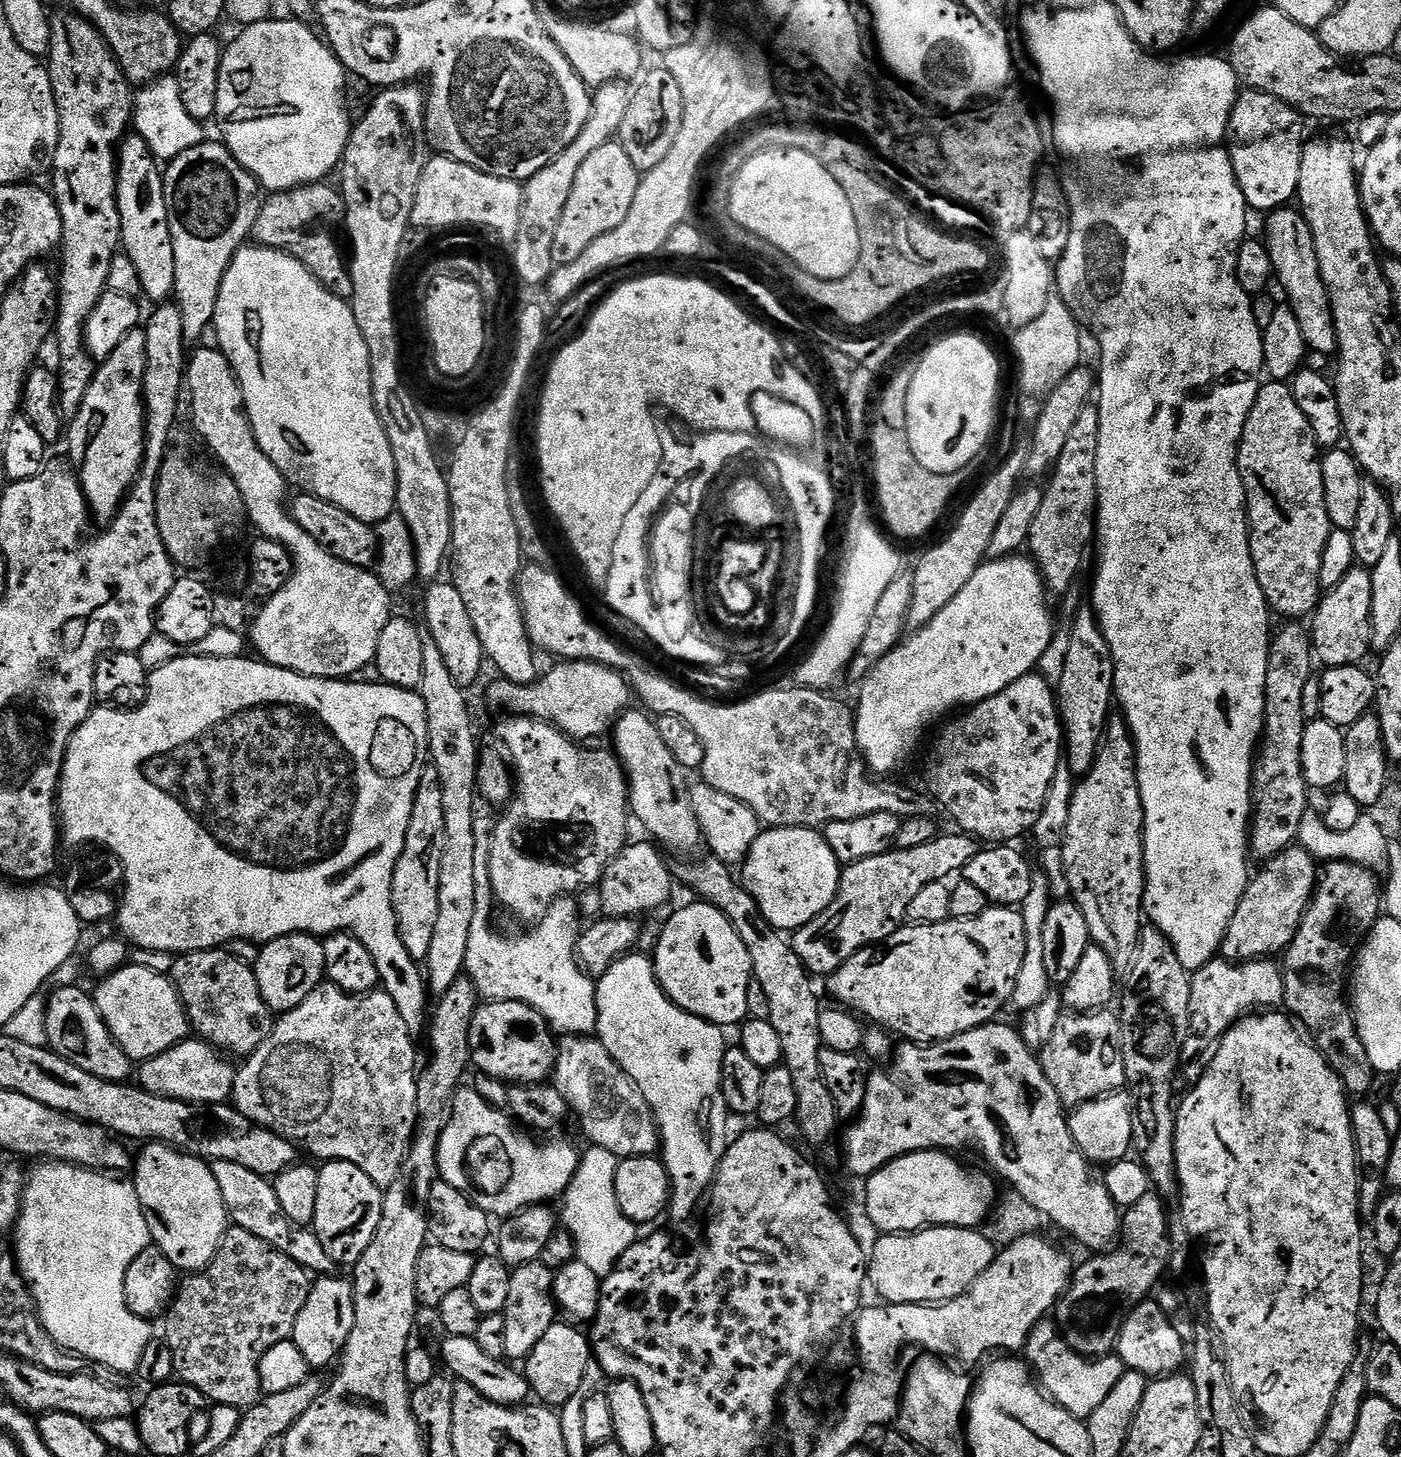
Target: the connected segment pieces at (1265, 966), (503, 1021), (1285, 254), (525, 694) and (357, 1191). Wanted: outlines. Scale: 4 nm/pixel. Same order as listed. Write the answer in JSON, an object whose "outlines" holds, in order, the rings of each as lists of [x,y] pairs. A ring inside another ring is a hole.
{"outlines":[[[[1217,958],[1206,962],[1206,966],[1195,969],[1191,977],[1192,1031],[1184,1044],[1182,1056],[1185,1061],[1194,1059],[1208,1043],[1211,1045],[1219,1041],[1245,1016],[1261,1010],[1276,1010],[1284,1003],[1284,969],[1272,958],[1243,962]]],[[[493,1000],[481,1003],[476,1009],[474,1018],[470,1022],[470,1054],[472,1055],[471,1067],[496,1080],[509,1080],[509,1085],[542,1084],[553,1075],[556,1067],[556,1054],[558,1040],[549,1031],[548,1019],[529,1004],[514,1002],[513,1000]]],[[[1295,215],[1282,216],[1273,222],[1272,229],[1268,232],[1268,240],[1266,239],[1270,262],[1276,271],[1279,287],[1281,284],[1288,295],[1287,307],[1292,309],[1294,318],[1298,318],[1298,327],[1302,330],[1302,338],[1308,343],[1309,353],[1317,352],[1320,356],[1328,356],[1332,352],[1333,355],[1337,346],[1332,303],[1318,270],[1318,254],[1314,238],[1310,234],[1310,226],[1303,215]]],[[[566,660],[553,664],[556,665],[531,685],[496,678],[488,688],[489,702],[511,715],[533,715],[538,720],[547,720],[559,732],[577,742],[588,742],[584,740],[592,740],[604,731],[605,735],[629,711],[631,704],[628,703],[634,700],[632,689],[619,672],[589,660]]],[[[345,1160],[321,1163],[319,1170],[318,1202],[310,1227],[325,1247],[326,1254],[330,1254],[333,1265],[355,1266],[362,1254],[366,1254],[366,1246],[374,1242],[374,1234],[378,1234],[384,1213],[385,1189],[379,1188],[370,1174]]]]}

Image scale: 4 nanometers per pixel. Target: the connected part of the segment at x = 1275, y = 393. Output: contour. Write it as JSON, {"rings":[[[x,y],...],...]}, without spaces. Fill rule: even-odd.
{"rings":[[[1284,382],[1265,383],[1242,430],[1236,461],[1248,503],[1248,541],[1254,570],[1258,574],[1258,586],[1262,586],[1269,609],[1275,615],[1277,612],[1280,616],[1288,616],[1284,618],[1292,622],[1311,617],[1322,599],[1320,571],[1323,554],[1334,529],[1326,510],[1321,459],[1322,449],[1316,443],[1314,430],[1310,430],[1310,422],[1306,422],[1306,414],[1302,414],[1289,385]]]}

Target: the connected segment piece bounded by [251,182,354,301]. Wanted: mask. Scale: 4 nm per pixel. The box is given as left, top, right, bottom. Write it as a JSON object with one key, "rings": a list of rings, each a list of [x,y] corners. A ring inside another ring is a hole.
{"rings":[[[321,182],[319,184],[303,184],[300,188],[292,188],[289,192],[273,192],[261,203],[260,213],[252,227],[251,239],[261,248],[273,248],[279,252],[285,252],[287,256],[293,256],[318,283],[326,288],[331,288],[332,293],[338,298],[349,301],[354,294],[354,287],[351,281],[351,274],[346,267],[345,257],[340,257],[340,248],[336,245],[336,240],[332,237],[332,232],[328,229],[328,219],[333,216],[337,222],[344,218],[344,197],[335,187],[331,188],[331,183]]]}

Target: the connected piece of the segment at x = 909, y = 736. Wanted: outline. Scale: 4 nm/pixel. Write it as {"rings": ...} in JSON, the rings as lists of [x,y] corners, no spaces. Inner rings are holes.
{"rings":[[[1017,554],[1015,556],[1007,556],[1004,560],[988,560],[980,565],[980,568],[974,574],[974,578],[970,578],[970,582],[966,582],[966,586],[962,586],[962,590],[958,590],[956,597],[954,597],[927,626],[915,631],[911,635],[913,636],[912,638],[910,636],[908,639],[897,644],[894,651],[890,654],[886,654],[886,658],[879,660],[859,685],[859,688],[861,687],[860,701],[855,701],[854,704],[854,711],[856,714],[856,747],[860,749],[864,758],[864,763],[868,765],[869,769],[871,769],[877,777],[887,777],[889,775],[887,772],[894,771],[895,768],[919,746],[920,739],[922,739],[932,727],[935,729],[941,721],[951,717],[953,715],[951,712],[954,711],[955,708],[964,710],[971,705],[980,704],[983,700],[989,700],[994,694],[1006,690],[1006,686],[1018,682],[1018,678],[1029,675],[1029,673],[1037,667],[1039,660],[1045,654],[1047,647],[1051,644],[1054,631],[1054,612],[1053,609],[1052,612],[1048,609],[1048,600],[1050,601],[1050,596],[1044,587],[1044,579],[1040,577],[1040,570],[1027,555]]]}

